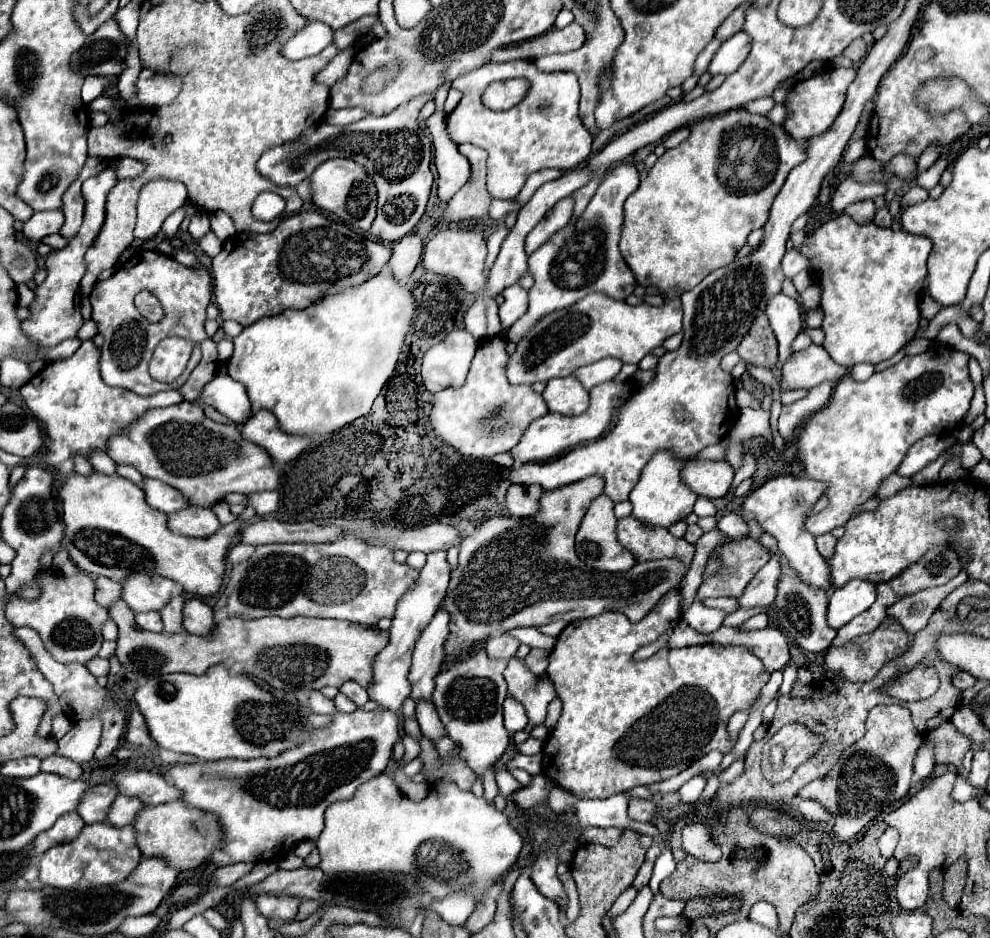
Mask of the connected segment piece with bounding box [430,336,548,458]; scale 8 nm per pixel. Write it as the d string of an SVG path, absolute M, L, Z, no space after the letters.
M488 336L480 340L476 356L472 360L468 378L464 386L460 388L444 388L432 396L432 410L430 410L430 428L432 432L444 442L450 444L454 450L458 450L462 456L470 458L490 458L502 452L510 452L516 442L524 436L524 430L534 422L536 418L548 414L548 406L542 398L542 394L536 394L532 386L528 384L516 384L512 386L508 378L504 376L504 366L508 364L508 354L506 354L506 338L504 336Z

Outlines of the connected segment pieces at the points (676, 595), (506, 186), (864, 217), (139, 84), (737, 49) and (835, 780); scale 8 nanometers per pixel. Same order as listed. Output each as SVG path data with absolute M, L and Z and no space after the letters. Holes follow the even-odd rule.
M672 590L668 594L664 594L664 598L650 610L650 614L646 618L642 618L640 622L632 624L624 614L614 614L614 612L604 612L596 618L586 618L586 620L576 620L572 624L568 624L562 634L558 636L558 642L550 654L550 664L548 664L548 676L552 678L556 692L564 704L562 714L554 726L554 730L550 732L550 738L546 738L544 748L542 748L542 772L546 774L548 780L554 780L556 786L560 786L562 790L570 792L576 798L610 798L614 794L626 792L632 786L638 784L656 784L662 782L682 770L686 770L692 762L700 760L702 756L706 756L710 750L718 750L722 754L730 752L734 748L734 740L728 738L728 718L738 712L748 708L760 694L760 690L764 688L764 684L768 682L770 674L764 670L764 664L760 662L760 658L756 658L748 648L744 646L720 646L720 644L704 644L704 646L688 646L688 648L662 648L660 652L656 652L652 658L642 660L642 662L632 662L632 654L646 646L656 642L666 630L672 630L678 620L680 620L682 608L680 608L680 590Z
M530 60L488 62L452 82L452 88L462 90L464 98L446 118L446 132L454 144L476 144L488 150L488 192L492 198L510 200L522 190L526 178L542 168L572 170L592 152L593 135L578 116L580 86L572 72L544 74ZM526 78L530 82L524 100L506 110L494 112L484 108L482 94L494 80Z
M862 200L862 202L854 202L852 206L848 206L844 210L850 218L854 218L858 224L868 224L872 222L874 218L874 212L876 212L876 206L872 200Z
M146 68L140 72L136 80L136 98L140 100L142 106L146 108L164 106L164 104L170 104L176 96L178 96L176 78L168 74L146 70Z
M742 30L736 32L732 38L728 38L716 52L716 56L712 58L708 72L712 76L716 74L732 74L738 70L738 66L744 62L744 58L748 56L748 50L752 48L752 38L748 38L748 34L744 34Z
M876 706L866 720L866 734L860 742L854 742L836 766L824 776L816 778L800 790L800 798L820 800L836 820L836 834L842 840L856 836L866 824L870 824L892 802L906 796L912 776L912 760L920 748L924 736L914 728L910 712L904 706Z

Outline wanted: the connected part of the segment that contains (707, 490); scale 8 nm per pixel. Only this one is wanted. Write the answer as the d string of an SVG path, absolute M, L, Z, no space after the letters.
M692 460L682 470L682 480L690 486L690 490L710 500L726 496L726 492L730 490L732 476L734 468L724 460Z

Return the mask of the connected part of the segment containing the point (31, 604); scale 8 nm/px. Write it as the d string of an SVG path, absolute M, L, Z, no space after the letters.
M44 572L40 576L40 596L36 600L24 600L18 596L10 596L6 602L6 618L12 622L12 626L30 626L34 628L46 650L58 660L58 662L90 662L104 638L102 638L102 626L108 620L108 612L94 602L94 580L78 572L74 576L64 576L62 572Z

